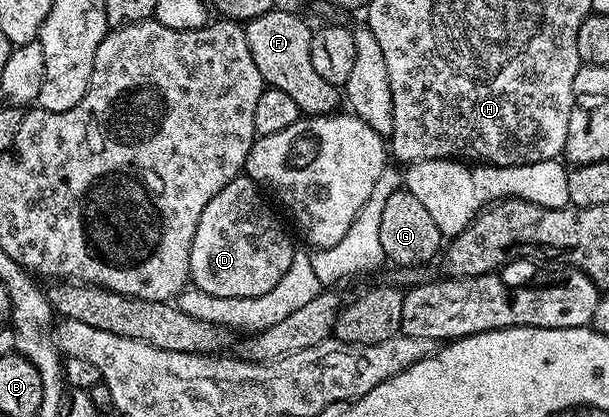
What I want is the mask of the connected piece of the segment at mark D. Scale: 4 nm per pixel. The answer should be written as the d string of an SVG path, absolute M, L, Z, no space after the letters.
M248 176L232 178L211 196L191 240L189 277L196 289L207 292L207 296L254 298L271 292L283 280L283 272L291 268L295 243L264 197L262 187Z

